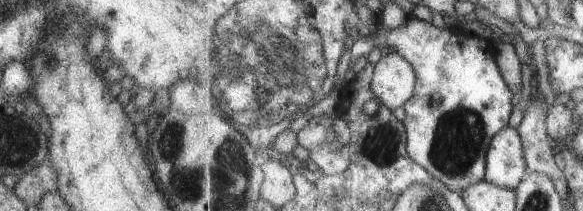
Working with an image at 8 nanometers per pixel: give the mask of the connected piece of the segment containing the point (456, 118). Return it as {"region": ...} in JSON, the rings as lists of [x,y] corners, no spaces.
{"region":[[[410,16],[406,26],[387,30],[376,25],[375,31],[367,37],[361,37],[351,49],[350,69],[342,81],[343,85],[352,83],[357,78],[355,61],[361,56],[367,56],[377,48],[397,50],[414,65],[418,82],[411,100],[403,106],[406,113],[404,123],[408,134],[408,155],[419,166],[431,173],[439,183],[448,186],[452,191],[465,191],[476,184],[486,181],[488,151],[495,135],[498,135],[509,125],[513,111],[513,93],[497,65],[497,55],[493,49],[483,49],[477,45],[477,37],[471,33],[459,35],[451,29],[437,29],[432,23],[425,23]]]}

